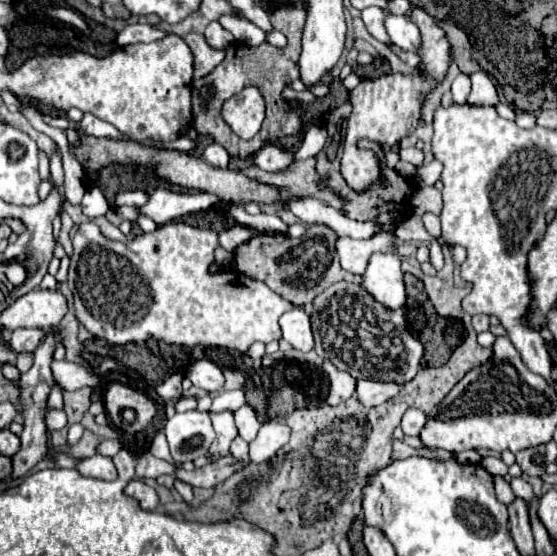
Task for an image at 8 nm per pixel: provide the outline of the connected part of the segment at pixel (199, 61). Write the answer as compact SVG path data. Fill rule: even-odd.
M188 33L184 41L194 53L194 79L208 75L218 63L222 63L224 49L212 49L202 33Z

